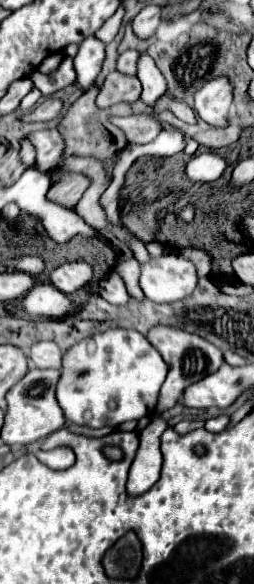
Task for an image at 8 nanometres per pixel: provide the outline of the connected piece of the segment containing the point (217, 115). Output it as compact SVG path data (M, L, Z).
M226 77L208 81L194 97L194 111L212 127L228 127L228 109L232 105L232 85Z

